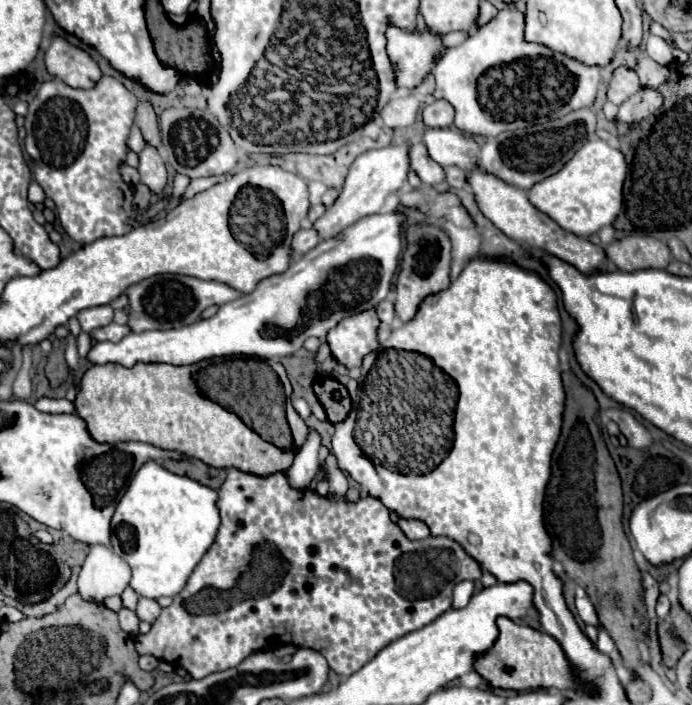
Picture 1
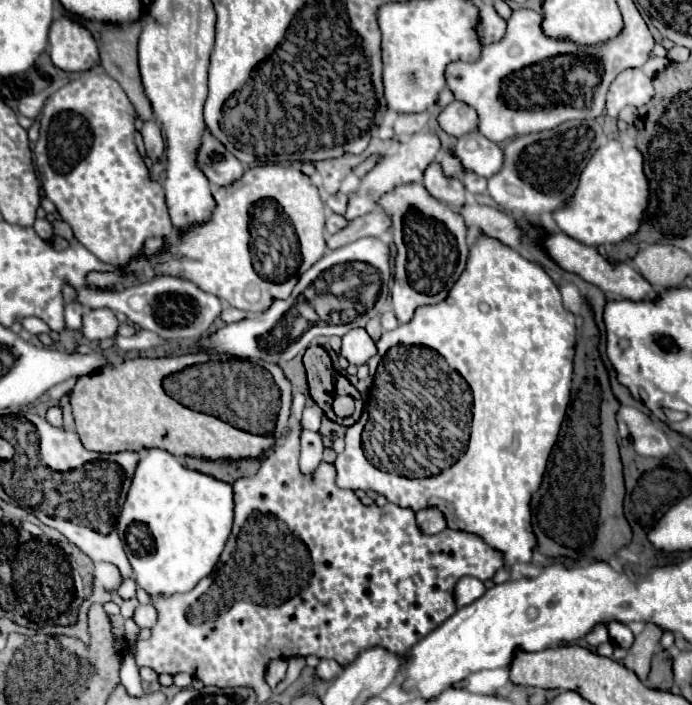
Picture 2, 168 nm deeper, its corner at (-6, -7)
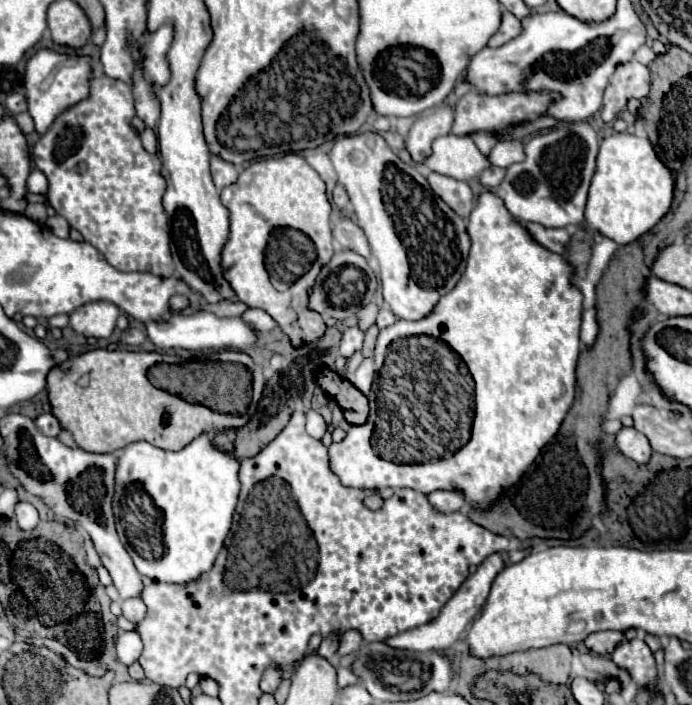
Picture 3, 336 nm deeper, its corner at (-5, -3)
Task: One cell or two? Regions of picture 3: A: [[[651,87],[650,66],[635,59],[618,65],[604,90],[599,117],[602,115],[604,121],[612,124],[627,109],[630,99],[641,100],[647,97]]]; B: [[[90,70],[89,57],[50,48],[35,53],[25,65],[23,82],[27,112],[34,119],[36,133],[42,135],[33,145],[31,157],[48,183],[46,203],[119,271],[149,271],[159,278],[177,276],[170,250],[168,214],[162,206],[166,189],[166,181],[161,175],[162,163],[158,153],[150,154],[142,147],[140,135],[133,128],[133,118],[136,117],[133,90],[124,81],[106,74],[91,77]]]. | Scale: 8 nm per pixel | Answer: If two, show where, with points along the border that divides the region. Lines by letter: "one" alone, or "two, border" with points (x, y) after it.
A: one
B: two, border (91, 77), (88, 81), (87, 95), (64, 108), (42, 134)

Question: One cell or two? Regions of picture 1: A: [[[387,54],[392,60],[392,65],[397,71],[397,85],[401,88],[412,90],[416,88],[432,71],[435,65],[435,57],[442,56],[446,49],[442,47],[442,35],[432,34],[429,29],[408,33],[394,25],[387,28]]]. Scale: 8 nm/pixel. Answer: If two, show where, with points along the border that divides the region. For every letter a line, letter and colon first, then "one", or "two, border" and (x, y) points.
A: one

